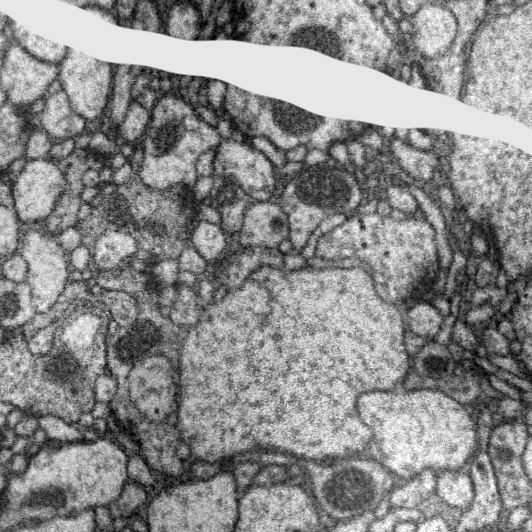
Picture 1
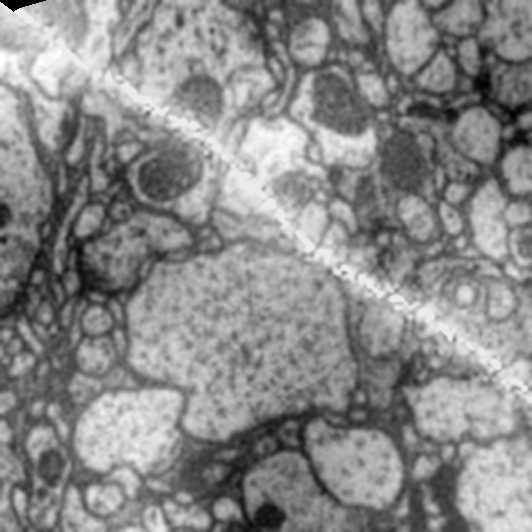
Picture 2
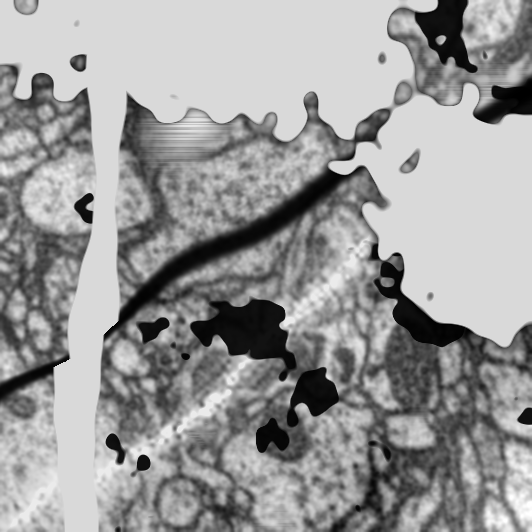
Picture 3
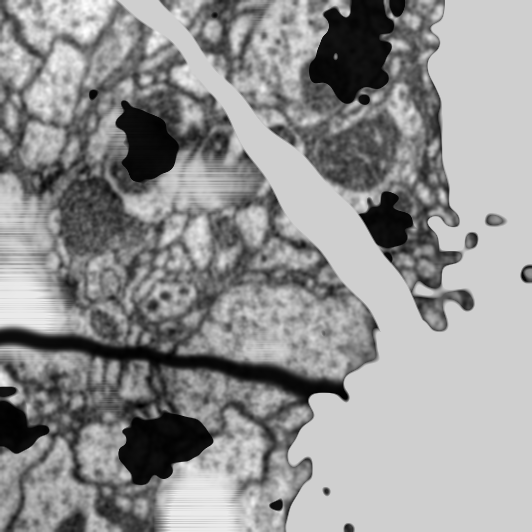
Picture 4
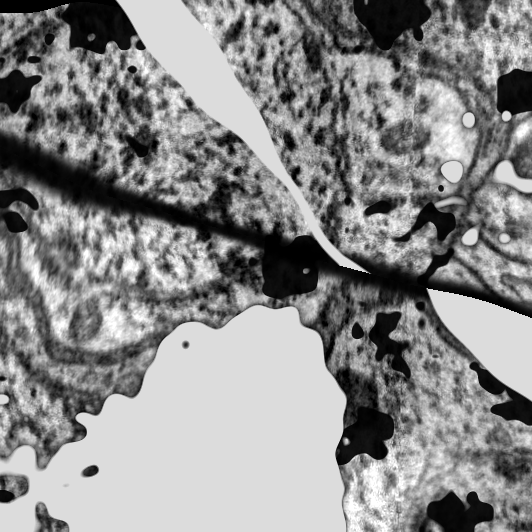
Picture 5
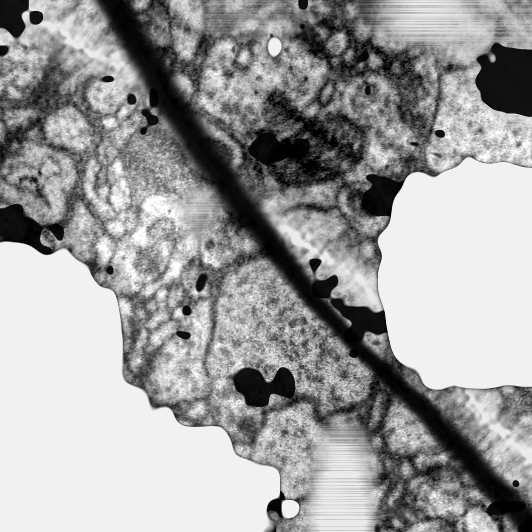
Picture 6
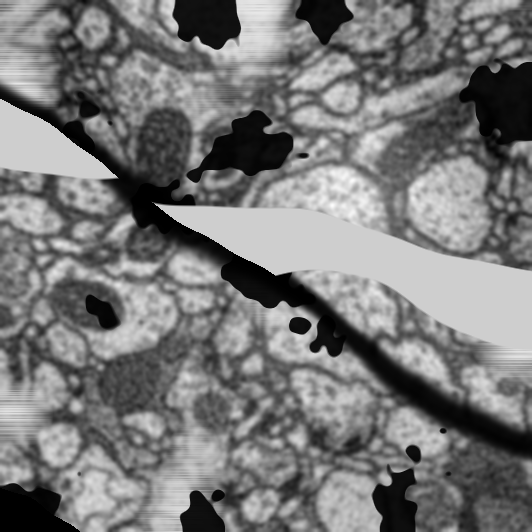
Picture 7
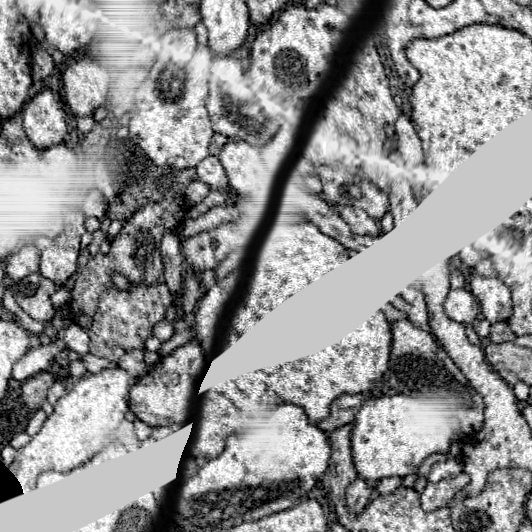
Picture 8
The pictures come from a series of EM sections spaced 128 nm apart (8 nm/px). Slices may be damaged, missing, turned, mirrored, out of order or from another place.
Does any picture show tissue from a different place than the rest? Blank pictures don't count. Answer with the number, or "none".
5

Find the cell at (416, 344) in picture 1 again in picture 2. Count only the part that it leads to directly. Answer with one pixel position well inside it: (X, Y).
(117, 335)

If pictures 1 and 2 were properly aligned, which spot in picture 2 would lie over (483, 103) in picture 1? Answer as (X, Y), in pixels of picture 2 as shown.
(15, 154)

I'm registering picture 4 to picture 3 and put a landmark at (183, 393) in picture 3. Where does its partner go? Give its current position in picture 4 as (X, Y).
(393, 162)

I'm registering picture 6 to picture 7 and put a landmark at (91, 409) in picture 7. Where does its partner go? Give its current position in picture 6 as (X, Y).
(111, 135)

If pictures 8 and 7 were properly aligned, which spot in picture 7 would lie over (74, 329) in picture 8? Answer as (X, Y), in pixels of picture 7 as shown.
(252, 503)

